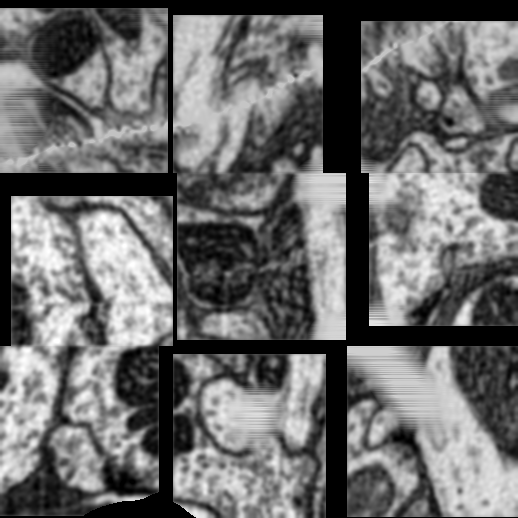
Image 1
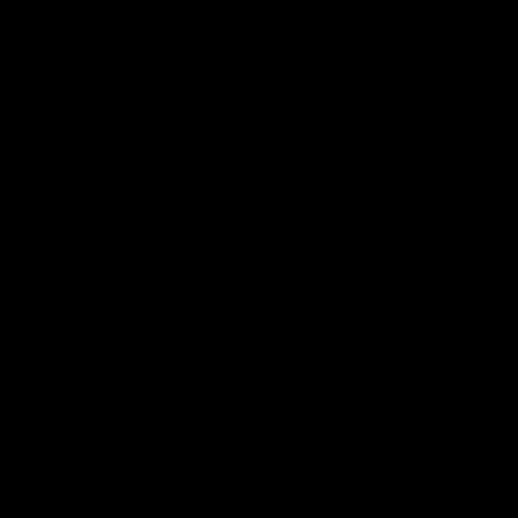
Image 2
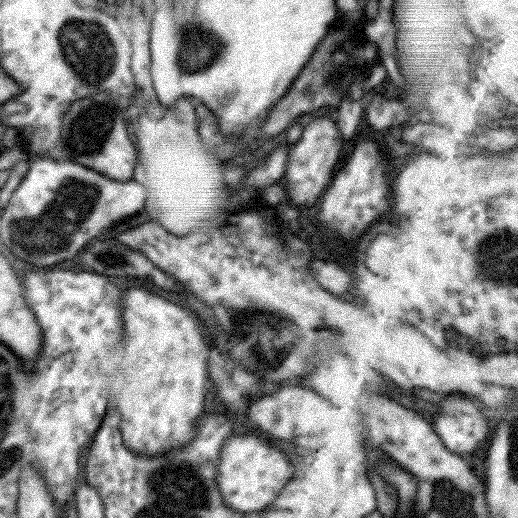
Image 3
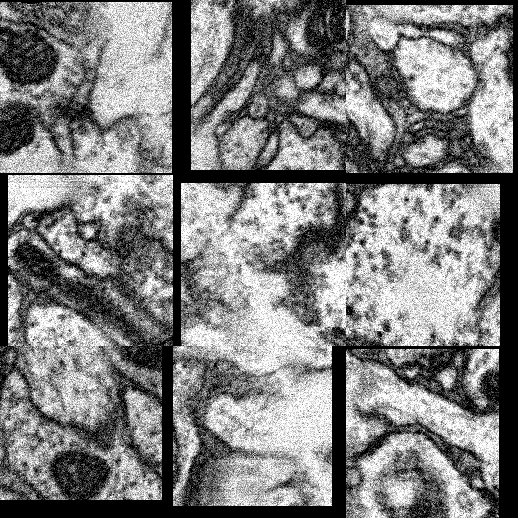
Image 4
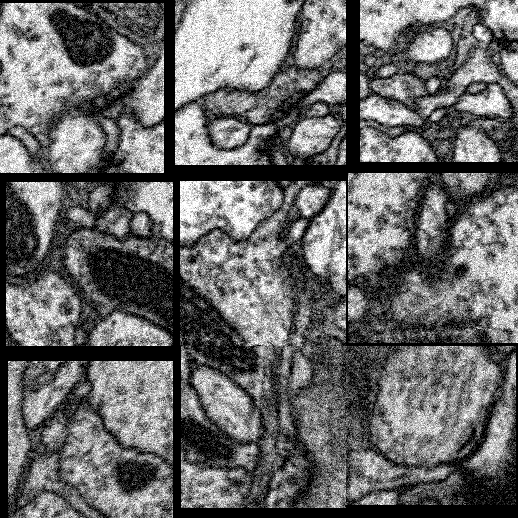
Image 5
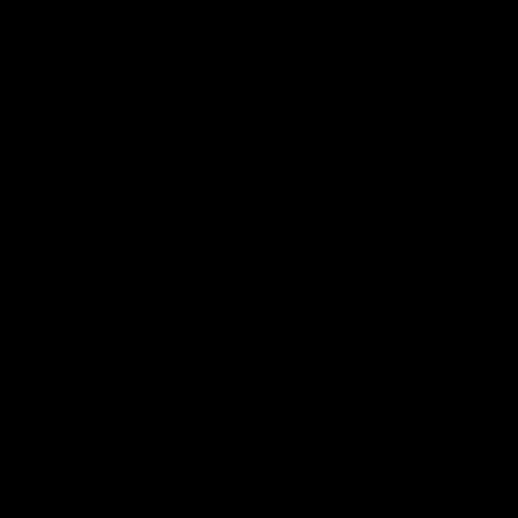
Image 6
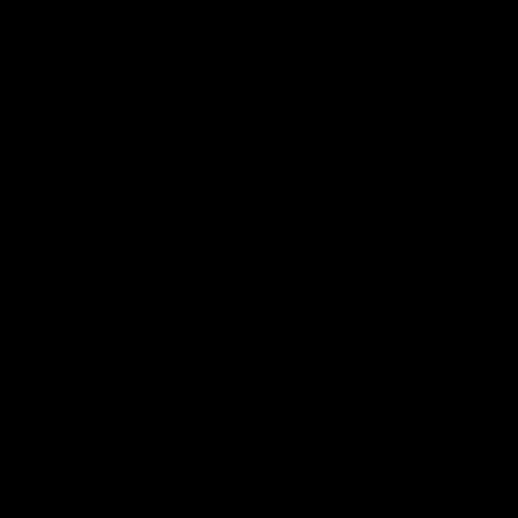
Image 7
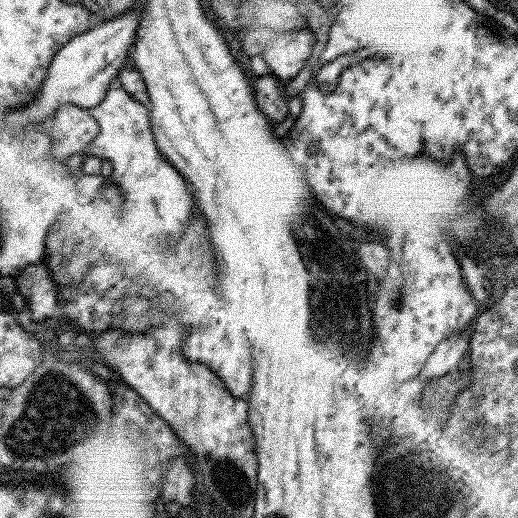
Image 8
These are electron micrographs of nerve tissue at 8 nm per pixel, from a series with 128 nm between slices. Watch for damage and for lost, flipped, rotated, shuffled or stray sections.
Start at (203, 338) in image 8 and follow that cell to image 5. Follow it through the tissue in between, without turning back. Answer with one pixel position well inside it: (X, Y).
(229, 406)

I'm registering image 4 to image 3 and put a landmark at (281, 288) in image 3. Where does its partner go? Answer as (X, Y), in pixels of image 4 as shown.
(208, 304)

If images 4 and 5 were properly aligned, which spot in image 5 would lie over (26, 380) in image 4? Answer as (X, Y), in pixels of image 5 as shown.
(100, 401)

